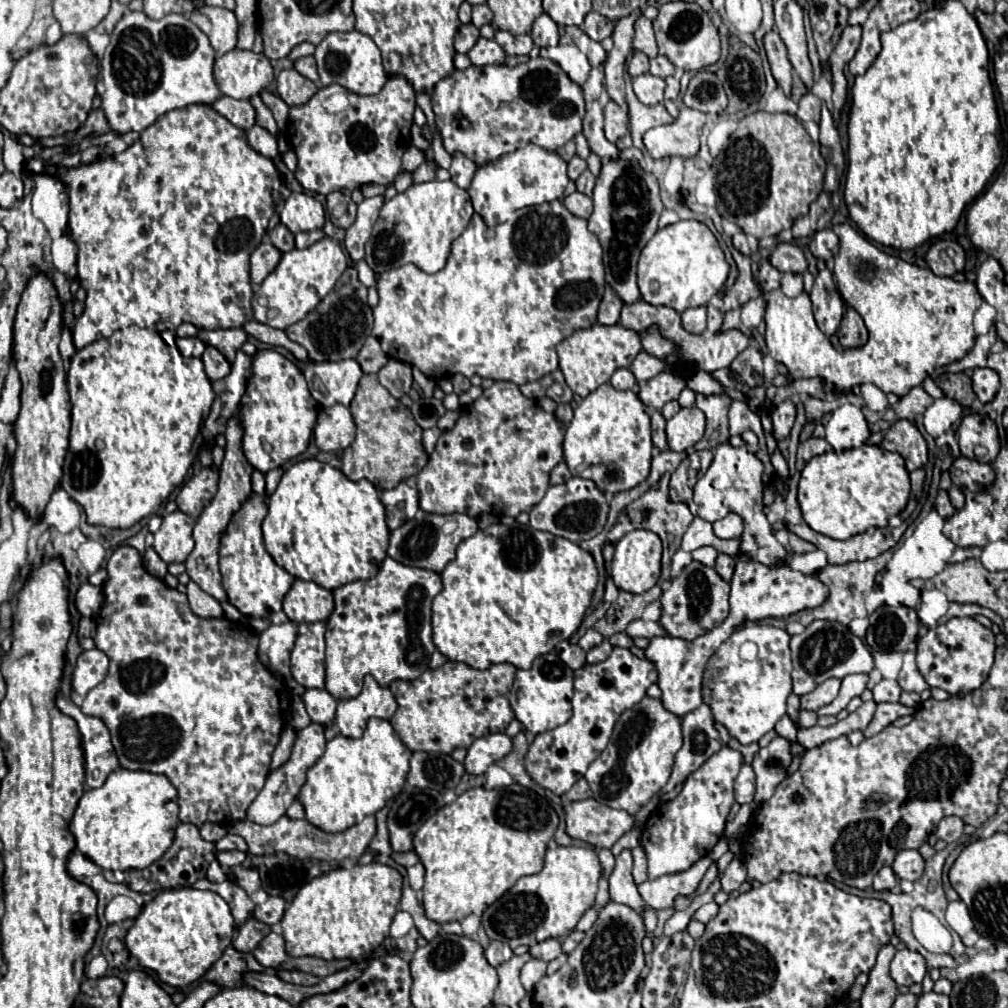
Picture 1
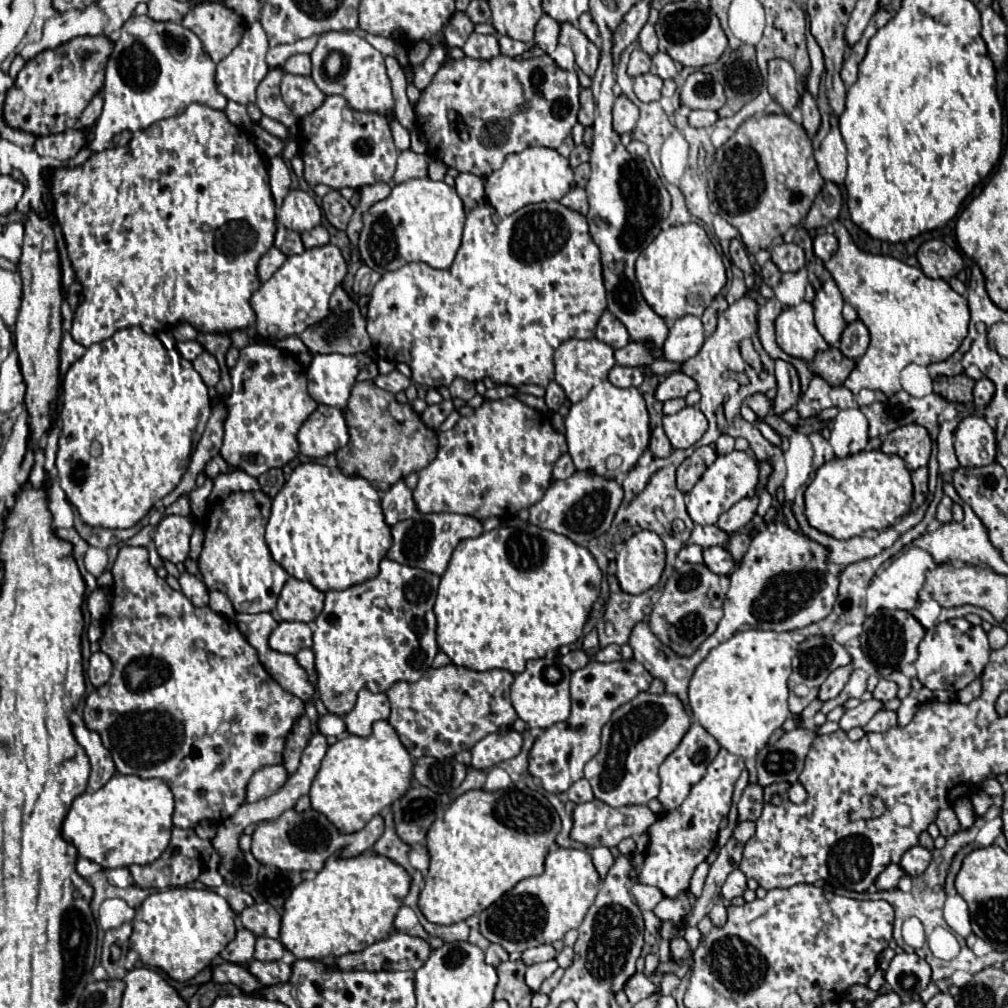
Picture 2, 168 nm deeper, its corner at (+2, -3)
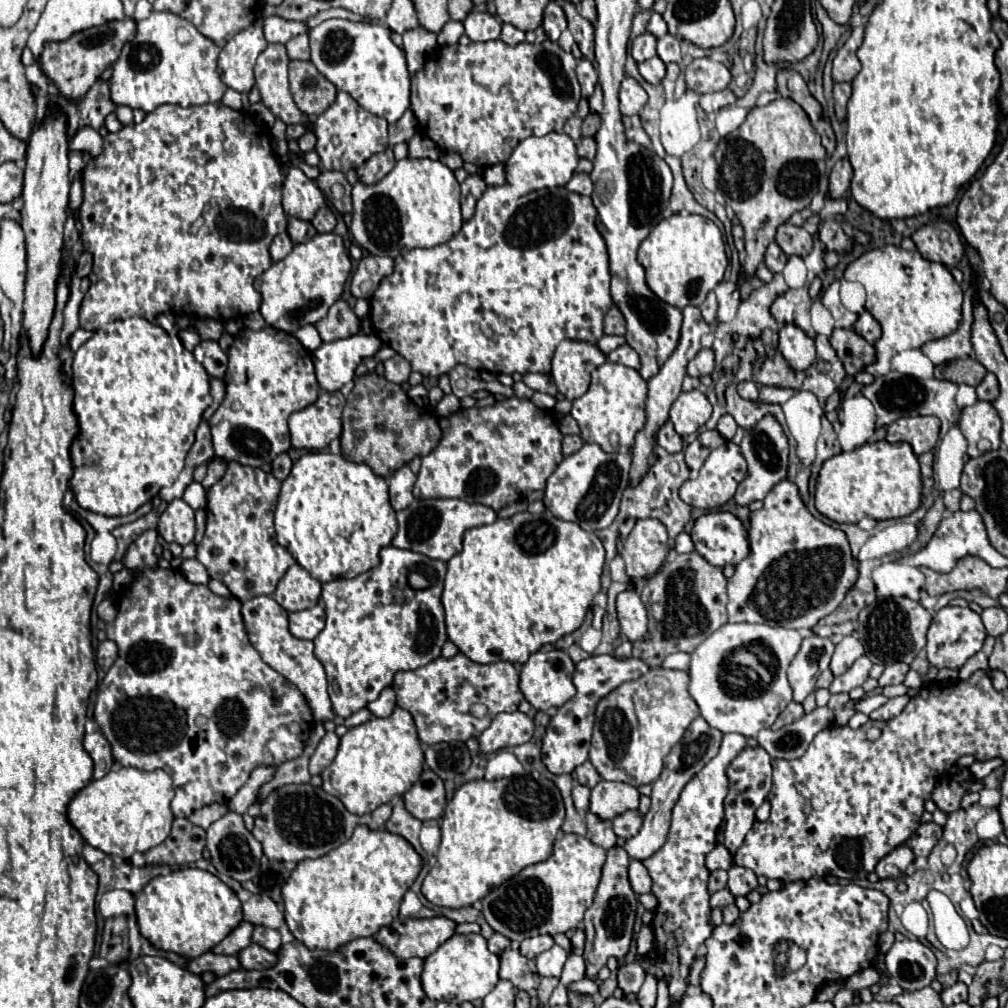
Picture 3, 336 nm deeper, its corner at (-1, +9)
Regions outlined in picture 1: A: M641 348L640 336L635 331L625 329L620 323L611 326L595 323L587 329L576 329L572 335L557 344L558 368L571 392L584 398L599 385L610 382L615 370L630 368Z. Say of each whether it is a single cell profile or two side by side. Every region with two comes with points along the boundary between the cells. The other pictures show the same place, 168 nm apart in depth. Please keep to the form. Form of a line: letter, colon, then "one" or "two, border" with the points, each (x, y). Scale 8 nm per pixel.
A: one

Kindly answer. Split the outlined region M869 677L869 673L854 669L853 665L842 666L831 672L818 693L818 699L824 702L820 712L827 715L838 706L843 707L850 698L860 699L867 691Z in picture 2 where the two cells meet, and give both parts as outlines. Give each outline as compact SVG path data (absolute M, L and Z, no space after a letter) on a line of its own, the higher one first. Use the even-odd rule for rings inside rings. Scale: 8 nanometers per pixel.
M853 665L842 666L842 668L837 668L837 670L831 672L829 677L825 679L825 682L820 686L818 699L821 700L821 702L827 702L828 700L837 698L845 684L847 684L850 674L853 672Z
M854 669L854 672L850 674L847 684L845 684L843 690L839 693L837 698L833 700L828 700L823 703L821 708L821 713L823 715L829 714L831 710L837 708L838 706L843 707L843 704L850 700L850 698L860 699L863 696L863 693L867 691L867 680L869 679L870 674L862 669Z

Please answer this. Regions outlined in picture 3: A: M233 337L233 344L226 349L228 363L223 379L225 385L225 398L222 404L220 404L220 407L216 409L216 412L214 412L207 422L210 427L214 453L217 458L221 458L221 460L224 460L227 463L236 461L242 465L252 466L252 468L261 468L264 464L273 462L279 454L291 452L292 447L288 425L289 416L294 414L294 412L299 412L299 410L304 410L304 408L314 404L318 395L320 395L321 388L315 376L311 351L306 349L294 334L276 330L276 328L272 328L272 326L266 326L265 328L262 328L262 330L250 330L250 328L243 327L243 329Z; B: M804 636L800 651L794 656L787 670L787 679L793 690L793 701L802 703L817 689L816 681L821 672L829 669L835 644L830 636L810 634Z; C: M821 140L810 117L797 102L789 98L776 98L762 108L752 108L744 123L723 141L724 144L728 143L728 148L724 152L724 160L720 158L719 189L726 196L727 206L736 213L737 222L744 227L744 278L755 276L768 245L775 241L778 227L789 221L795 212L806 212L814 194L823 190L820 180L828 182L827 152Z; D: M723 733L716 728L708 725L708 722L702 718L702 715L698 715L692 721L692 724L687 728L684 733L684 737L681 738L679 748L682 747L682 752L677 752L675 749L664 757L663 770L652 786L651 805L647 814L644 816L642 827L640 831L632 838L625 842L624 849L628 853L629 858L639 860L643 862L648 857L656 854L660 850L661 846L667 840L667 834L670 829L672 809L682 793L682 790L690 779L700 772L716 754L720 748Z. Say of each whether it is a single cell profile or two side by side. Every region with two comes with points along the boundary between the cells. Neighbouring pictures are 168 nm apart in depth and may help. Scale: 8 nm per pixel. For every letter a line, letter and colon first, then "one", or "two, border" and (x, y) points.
A: one
B: one
C: one
D: one

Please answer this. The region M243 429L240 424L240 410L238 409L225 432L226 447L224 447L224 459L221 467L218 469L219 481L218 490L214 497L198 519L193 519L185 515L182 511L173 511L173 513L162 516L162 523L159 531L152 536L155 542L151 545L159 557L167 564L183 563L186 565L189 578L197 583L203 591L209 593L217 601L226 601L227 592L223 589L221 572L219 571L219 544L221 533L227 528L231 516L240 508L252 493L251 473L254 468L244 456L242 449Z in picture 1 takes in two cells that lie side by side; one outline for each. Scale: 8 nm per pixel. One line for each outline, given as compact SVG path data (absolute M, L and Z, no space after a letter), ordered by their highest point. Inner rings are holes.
M238 409L225 432L226 447L224 447L224 459L221 467L218 469L219 481L218 490L214 497L203 512L196 519L196 524L193 529L194 548L187 557L184 564L186 565L189 578L197 583L203 591L209 593L217 601L226 601L228 599L227 592L223 589L221 572L219 571L219 544L221 533L227 528L231 516L236 510L240 508L247 498L252 493L251 473L254 468L250 465L249 461L244 456L242 449L243 429L240 424L240 410Z
M182 511L162 516L159 531L152 536L151 545L167 564L183 563L194 548L193 529L196 520Z

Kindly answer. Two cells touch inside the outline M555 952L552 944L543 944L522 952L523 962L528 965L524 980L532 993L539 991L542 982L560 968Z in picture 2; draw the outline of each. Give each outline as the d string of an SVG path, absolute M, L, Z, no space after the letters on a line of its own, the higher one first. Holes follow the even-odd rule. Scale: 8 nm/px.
M543 944L522 952L522 959L525 965L537 964L539 962L545 962L546 960L556 959L555 952L552 944Z
M556 959L528 965L524 976L525 984L527 984L527 987L529 987L532 993L537 992L539 991L542 982L545 979L549 979L549 976L552 976L553 972L557 971L557 968L560 967L559 963L556 962Z

